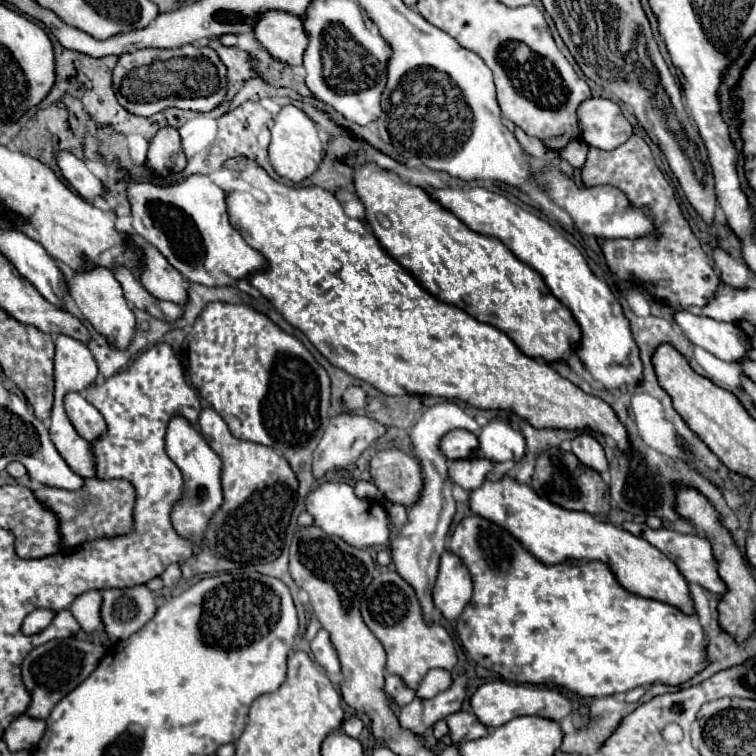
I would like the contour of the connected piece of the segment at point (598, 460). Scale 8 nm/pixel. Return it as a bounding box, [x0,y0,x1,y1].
[571,434,607,472]

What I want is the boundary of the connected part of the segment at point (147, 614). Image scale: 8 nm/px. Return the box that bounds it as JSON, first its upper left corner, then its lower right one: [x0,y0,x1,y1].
[101,586,157,642]

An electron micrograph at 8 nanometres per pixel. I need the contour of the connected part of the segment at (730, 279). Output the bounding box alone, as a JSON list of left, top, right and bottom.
[713,248,749,288]

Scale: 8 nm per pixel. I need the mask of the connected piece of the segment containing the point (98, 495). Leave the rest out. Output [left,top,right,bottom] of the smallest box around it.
[35,478,135,548]

